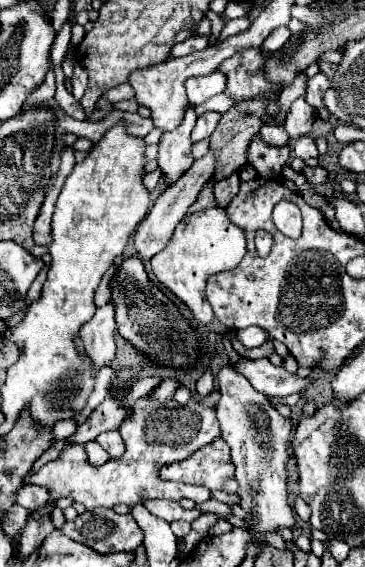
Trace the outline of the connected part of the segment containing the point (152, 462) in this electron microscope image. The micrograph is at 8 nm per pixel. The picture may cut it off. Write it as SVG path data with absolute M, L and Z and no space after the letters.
M213 390L203 400L189 400L185 406L177 402L159 404L149 398L141 398L133 406L131 418L127 418L119 434L125 434L125 454L107 460L103 466L89 466L87 456L81 444L67 444L61 456L53 462L47 462L37 472L29 472L23 482L25 484L39 484L51 492L51 500L61 496L71 498L73 502L81 502L87 510L97 506L113 508L117 504L137 506L145 504L147 500L173 500L181 502L183 498L203 502L211 497L211 492L203 486L179 484L179 482L163 482L157 476L157 470L163 464L183 460L197 452L201 446L219 438L219 422L215 416L215 404L219 402L219 390Z

